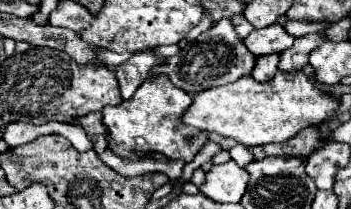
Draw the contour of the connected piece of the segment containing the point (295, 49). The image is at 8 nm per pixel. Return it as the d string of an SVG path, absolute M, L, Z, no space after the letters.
M310 33L310 35L298 37L294 41L294 45L280 55L278 69L282 73L296 73L296 71L300 71L304 65L308 65L310 51L316 49L318 45L322 45L324 41L326 41L326 37L322 33Z

